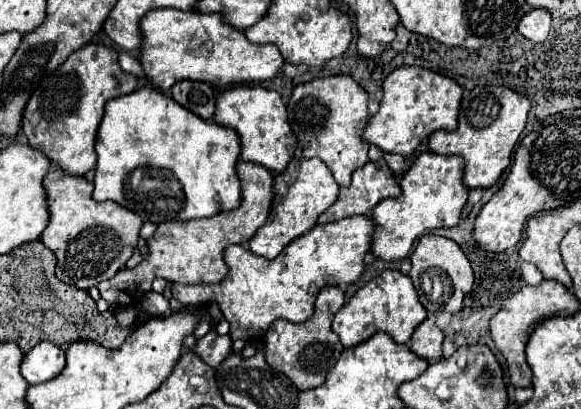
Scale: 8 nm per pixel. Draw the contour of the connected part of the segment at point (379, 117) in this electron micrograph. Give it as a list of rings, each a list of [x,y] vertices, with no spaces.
[[[402,65],[384,79],[382,89],[384,97],[380,101],[380,109],[370,117],[362,135],[364,141],[380,147],[382,151],[412,155],[434,131],[454,131],[458,127],[462,87],[454,79],[418,65]]]

